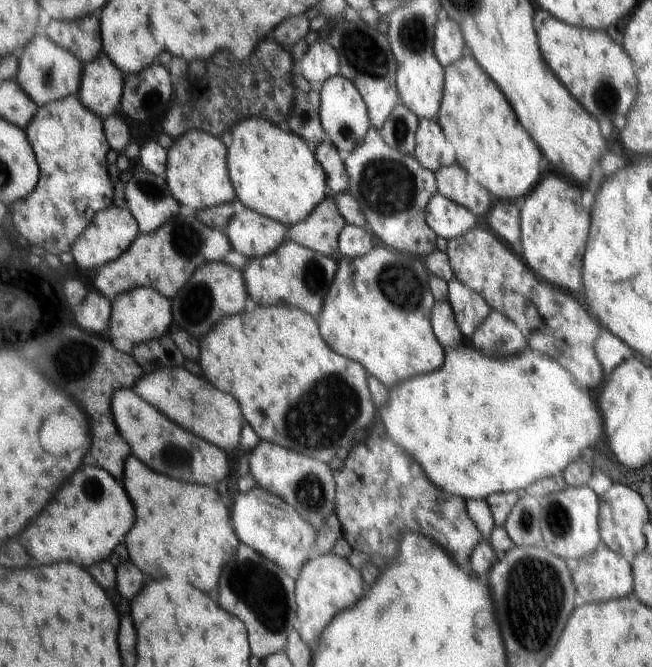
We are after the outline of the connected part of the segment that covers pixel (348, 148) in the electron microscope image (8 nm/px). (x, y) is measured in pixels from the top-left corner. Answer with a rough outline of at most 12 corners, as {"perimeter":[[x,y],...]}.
{"perimeter":[[340,73],[324,81],[319,117],[345,159],[371,127],[366,103]]}

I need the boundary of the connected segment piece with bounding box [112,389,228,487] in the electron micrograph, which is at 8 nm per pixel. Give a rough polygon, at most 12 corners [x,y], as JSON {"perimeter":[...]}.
{"perimeter":[[132,389],[112,407],[121,437],[154,472],[213,487],[221,448]]}

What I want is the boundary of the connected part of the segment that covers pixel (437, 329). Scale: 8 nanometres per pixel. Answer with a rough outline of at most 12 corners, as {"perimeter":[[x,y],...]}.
{"perimeter":[[448,299],[434,303],[431,323],[444,350],[464,341]]}

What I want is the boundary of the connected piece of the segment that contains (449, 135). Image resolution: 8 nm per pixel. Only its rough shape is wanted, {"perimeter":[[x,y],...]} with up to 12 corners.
{"perimeter":[[469,53],[437,114],[466,192],[516,202],[541,151]]}

